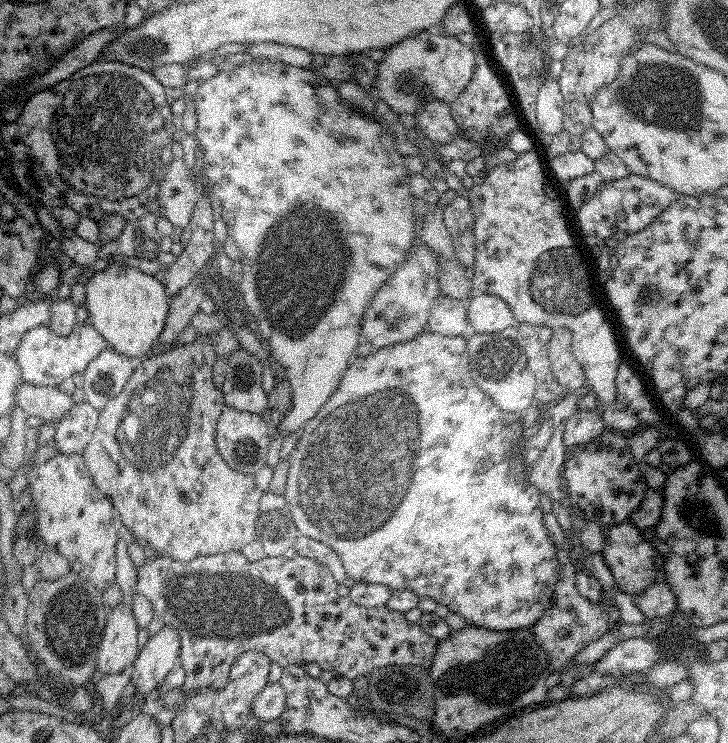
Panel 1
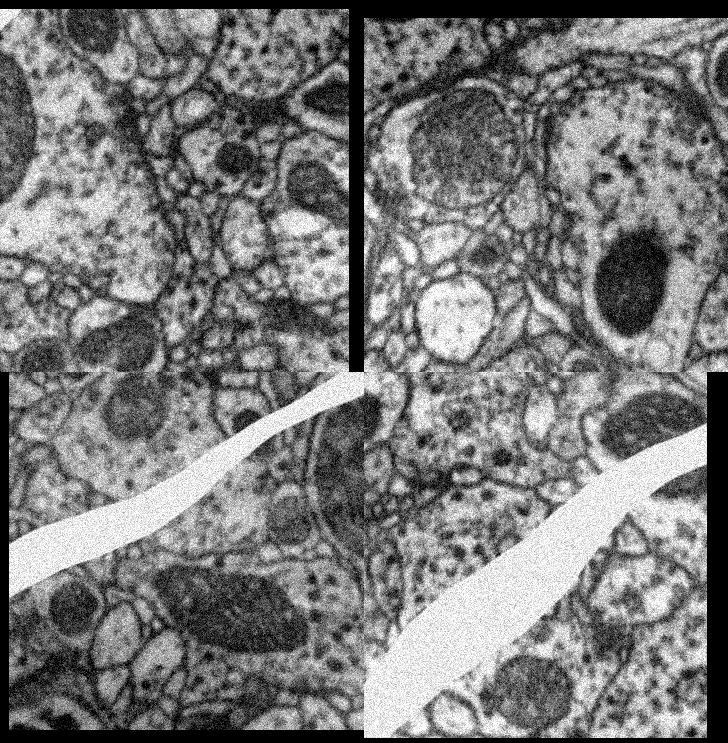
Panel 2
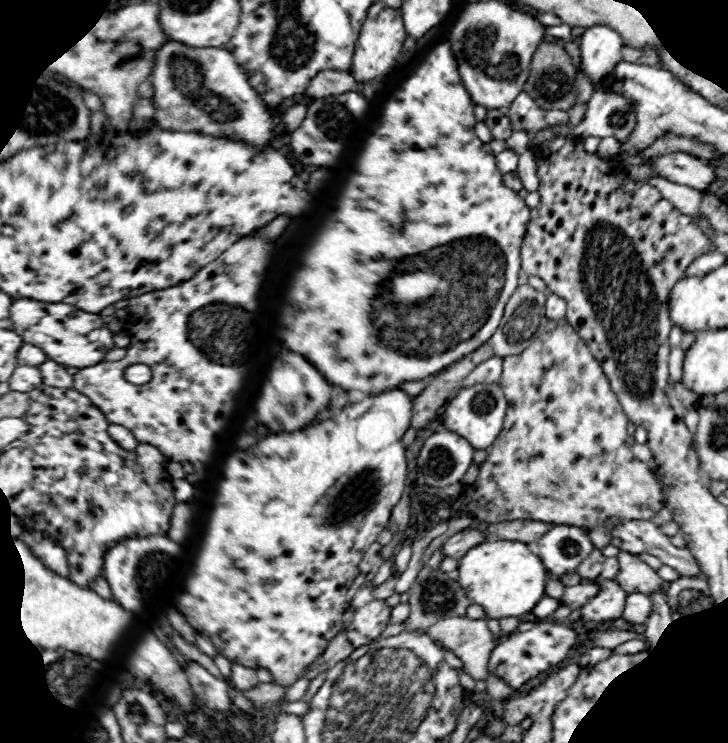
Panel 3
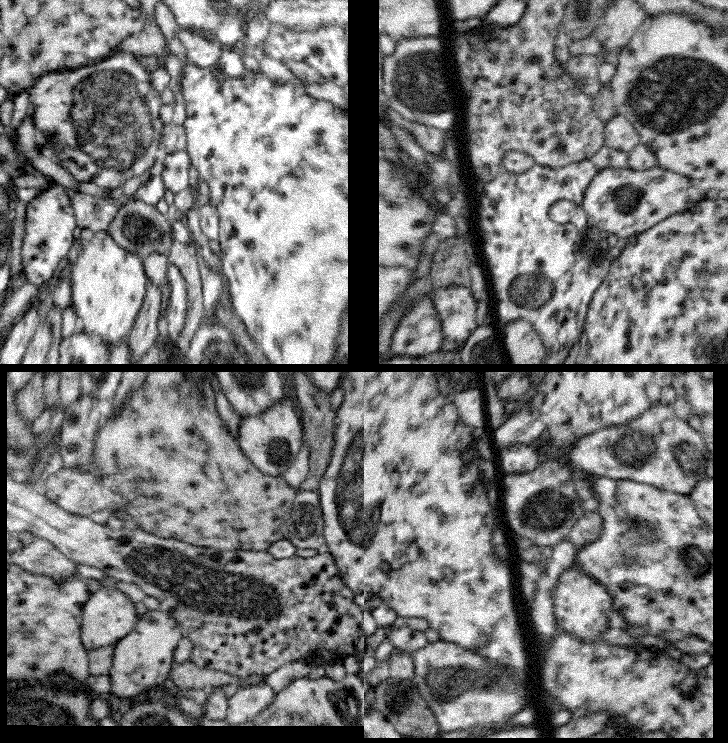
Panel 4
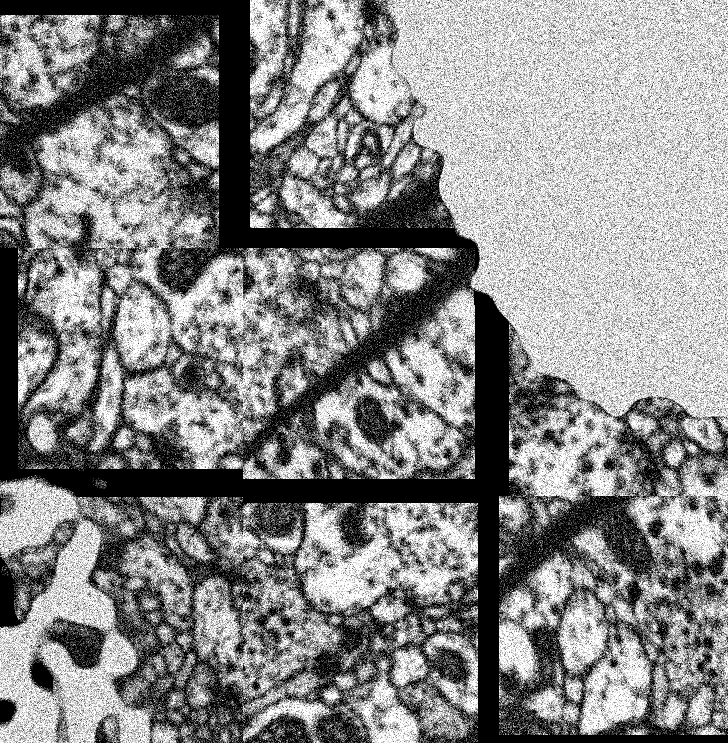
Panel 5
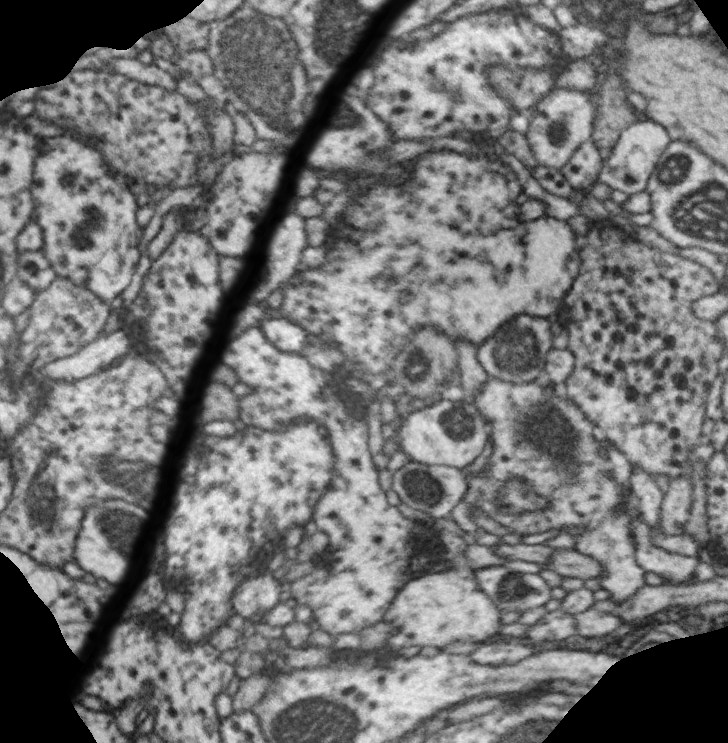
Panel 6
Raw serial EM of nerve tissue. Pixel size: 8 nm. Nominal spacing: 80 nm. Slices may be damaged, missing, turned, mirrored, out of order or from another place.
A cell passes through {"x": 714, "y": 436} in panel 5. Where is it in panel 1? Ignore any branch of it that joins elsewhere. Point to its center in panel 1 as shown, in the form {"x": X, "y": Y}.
{"x": 436, "y": 121}

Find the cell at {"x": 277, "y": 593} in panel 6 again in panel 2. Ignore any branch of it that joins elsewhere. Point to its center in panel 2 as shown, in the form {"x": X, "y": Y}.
{"x": 520, "y": 208}

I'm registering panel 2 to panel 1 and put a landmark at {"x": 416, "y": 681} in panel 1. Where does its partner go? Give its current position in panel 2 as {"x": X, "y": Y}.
{"x": 58, "y": 354}

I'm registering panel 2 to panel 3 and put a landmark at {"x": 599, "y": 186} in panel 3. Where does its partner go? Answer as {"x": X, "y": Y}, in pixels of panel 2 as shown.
{"x": 318, "y": 666}

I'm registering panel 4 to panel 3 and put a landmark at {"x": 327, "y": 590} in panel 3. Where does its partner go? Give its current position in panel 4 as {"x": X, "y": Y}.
{"x": 222, "y": 176}

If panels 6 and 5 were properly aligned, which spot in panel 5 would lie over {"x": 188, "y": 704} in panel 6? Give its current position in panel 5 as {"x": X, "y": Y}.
{"x": 155, "y": 567}

